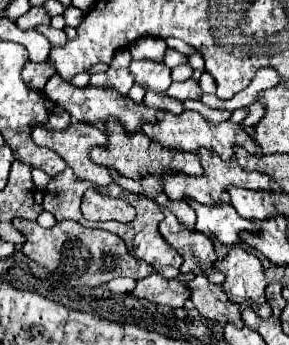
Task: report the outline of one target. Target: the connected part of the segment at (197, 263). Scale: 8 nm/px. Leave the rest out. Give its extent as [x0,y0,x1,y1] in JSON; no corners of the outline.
[160,214,224,284]

